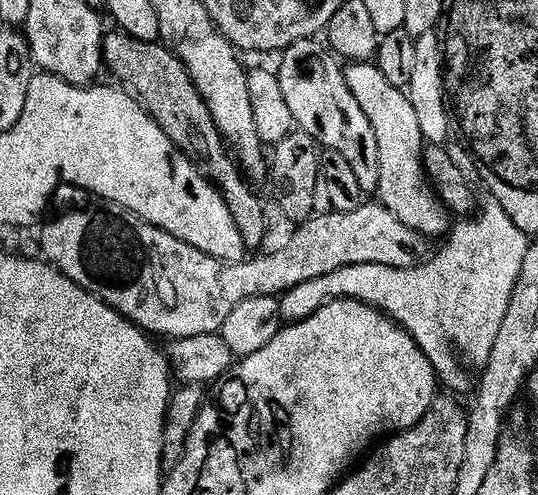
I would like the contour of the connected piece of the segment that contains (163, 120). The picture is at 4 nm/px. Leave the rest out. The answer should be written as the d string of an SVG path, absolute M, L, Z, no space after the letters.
M121 31L113 32L107 32L102 39L102 59L108 73L110 69L115 77L113 80L138 98L164 135L172 139L181 153L193 158L206 180L217 185L228 203L228 211L232 211L236 231L240 231L240 239L244 239L247 250L261 250L266 241L266 209L254 190L257 188L247 180L237 160L228 152L226 138L216 127L206 100L200 95L196 83L192 83L192 75L188 75L182 60L165 44L138 41Z

